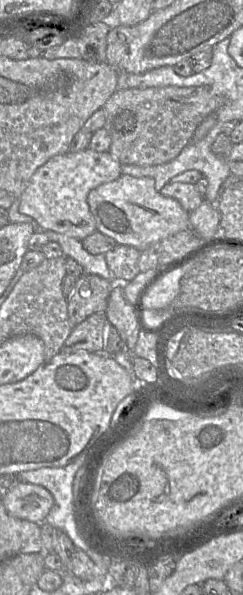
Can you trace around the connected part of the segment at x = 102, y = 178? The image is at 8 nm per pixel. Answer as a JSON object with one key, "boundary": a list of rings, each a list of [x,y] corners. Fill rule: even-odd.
{"boundary":[[[87,148],[79,152],[67,152],[49,159],[40,166],[20,195],[20,213],[30,216],[37,226],[83,240],[97,231],[94,216],[87,201],[89,192],[121,176],[121,164],[110,152],[97,152]]]}

